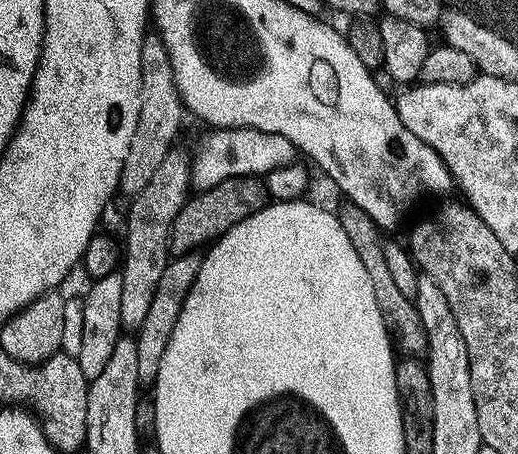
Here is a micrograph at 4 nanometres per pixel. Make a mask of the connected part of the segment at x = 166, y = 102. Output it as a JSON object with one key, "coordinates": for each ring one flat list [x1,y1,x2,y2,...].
{"coordinates":[[148,33,142,38,140,49,140,77,142,78,142,100,140,101,140,113,136,133,132,137,132,145,128,149,128,157,124,157,124,169,120,173,118,186,121,194,133,197,148,185,152,173,160,161,172,149,174,138,182,127,182,115,184,108,182,98,178,95,178,86,172,73,172,61,164,41,157,33]]}

